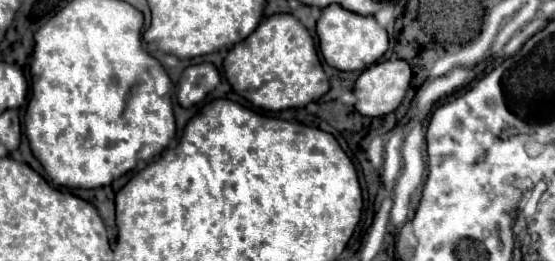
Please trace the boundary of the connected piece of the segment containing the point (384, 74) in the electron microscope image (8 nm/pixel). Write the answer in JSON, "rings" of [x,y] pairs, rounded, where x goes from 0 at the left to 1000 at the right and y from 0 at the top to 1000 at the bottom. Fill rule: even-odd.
{"rings":[[[690,230],[665,253],[640,314],[643,429],[665,452],[715,421],[741,314],[741,261],[730,230]]]}

